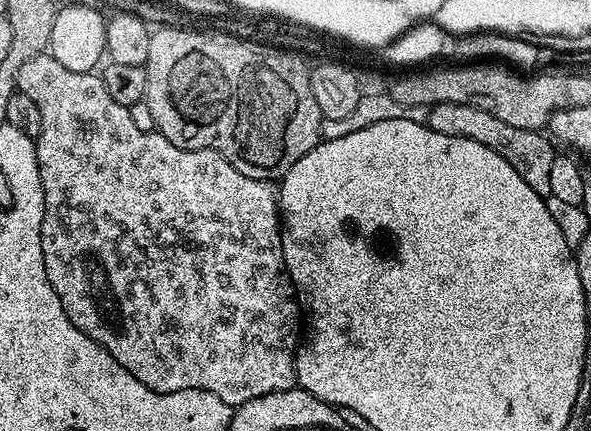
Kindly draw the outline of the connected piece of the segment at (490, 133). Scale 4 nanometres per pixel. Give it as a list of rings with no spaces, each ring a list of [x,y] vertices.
[[[440,103],[430,107],[427,125],[435,133],[443,133],[447,137],[463,137],[471,141],[479,141],[479,145],[487,145],[487,149],[499,153],[499,157],[503,157],[503,161],[507,161],[507,165],[511,165],[511,169],[515,169],[515,173],[519,173],[519,177],[523,177],[523,181],[527,181],[527,185],[531,185],[535,193],[544,196],[548,192],[549,170],[555,148],[549,144],[545,133],[531,129],[515,129],[515,125],[507,125],[507,121],[499,121],[499,117],[487,113],[487,109],[454,103]]]

